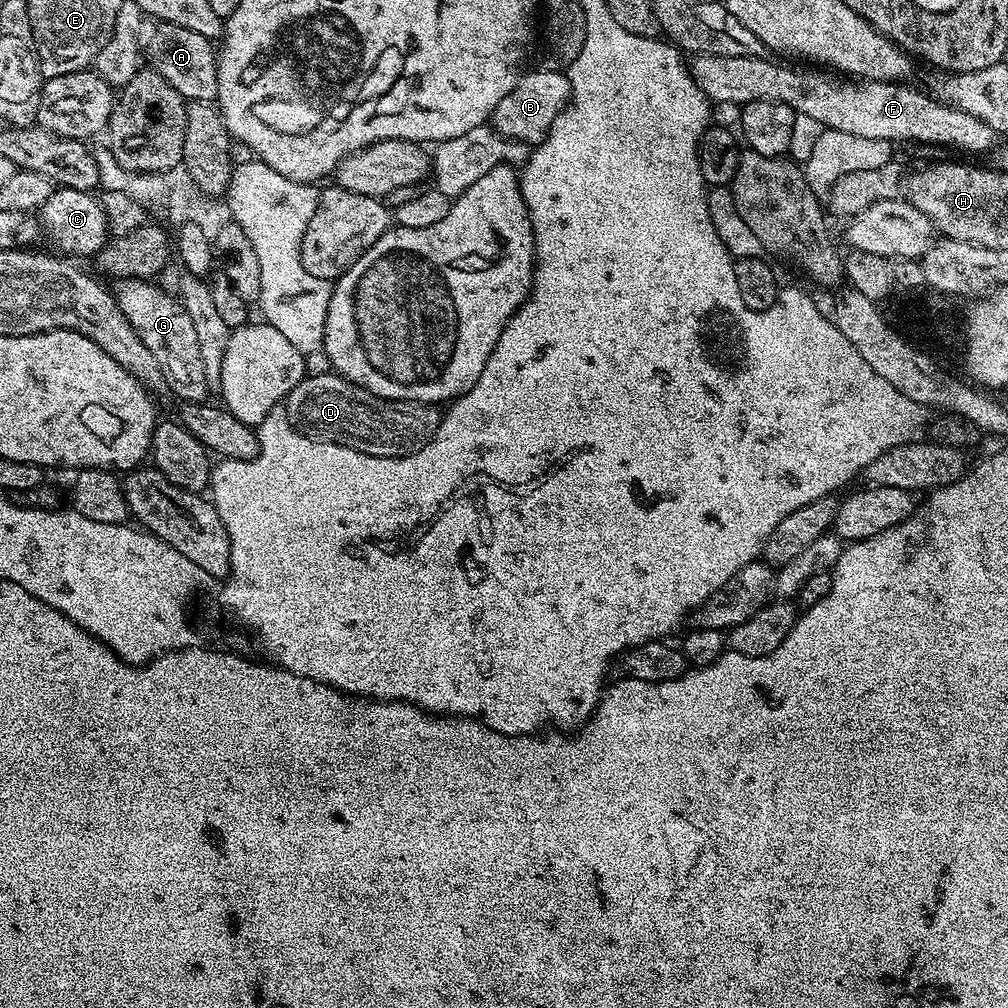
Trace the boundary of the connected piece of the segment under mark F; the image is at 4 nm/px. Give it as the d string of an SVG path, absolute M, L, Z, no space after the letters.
M693 55L690 60L690 71L694 82L704 91L709 101L721 104L722 102L734 102L738 105L769 100L770 102L782 102L790 106L797 116L814 118L824 128L842 130L842 134L854 134L858 138L878 138L879 140L917 140L920 144L942 144L946 148L962 148L966 152L989 153L998 144L998 134L982 118L974 118L974 114L966 114L957 108L951 108L949 104L943 104L935 96L927 91L919 92L911 88L908 82L889 82L887 80L864 80L863 82L844 82L839 84L820 72L811 72L811 67L791 68L788 64L779 64L776 60L768 60L763 56L739 56L738 58L726 58L725 56L698 56Z

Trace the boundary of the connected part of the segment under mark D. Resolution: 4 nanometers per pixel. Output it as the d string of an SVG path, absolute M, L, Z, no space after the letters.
M331 370L320 372L317 376L312 376L312 374L305 375L304 380L298 382L298 386L294 386L294 390L290 390L290 394L286 398L286 411L288 414L288 421L293 424L301 434L310 437L311 440L325 440L331 444L347 446L348 448L353 448L359 452L365 452L371 456L409 456L418 450L422 450L434 438L434 434L440 425L440 417L442 415L441 409L435 404L423 404L417 400L387 400L378 394L374 394L370 390L366 390L362 386L358 386L354 382L350 382L345 376L337 376L336 373Z

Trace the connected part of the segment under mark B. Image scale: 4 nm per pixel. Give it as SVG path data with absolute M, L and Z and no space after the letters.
M528 72L521 75L520 81L498 102L492 111L491 127L507 139L516 140L529 146L540 144L554 126L554 120L562 109L568 107L572 99L572 87L567 75L560 72Z

